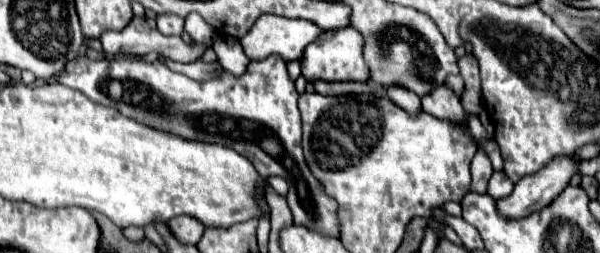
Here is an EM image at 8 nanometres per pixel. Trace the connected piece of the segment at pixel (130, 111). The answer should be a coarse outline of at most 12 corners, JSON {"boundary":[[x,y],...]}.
{"boundary":[[278,55],[206,83],[158,61],[66,63],[58,81],[286,177],[296,223],[338,237]]}

